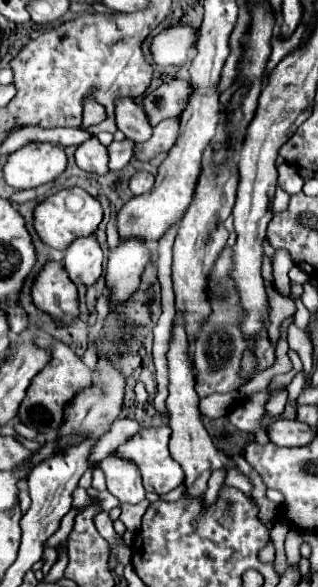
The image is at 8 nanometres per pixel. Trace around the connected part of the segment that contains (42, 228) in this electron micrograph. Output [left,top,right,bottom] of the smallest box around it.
[34,187,102,251]

